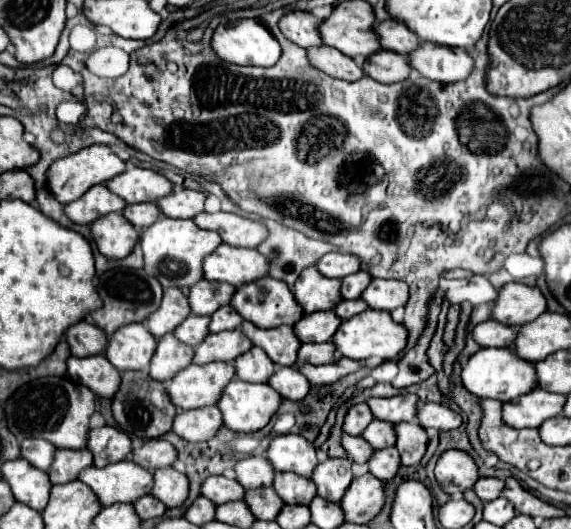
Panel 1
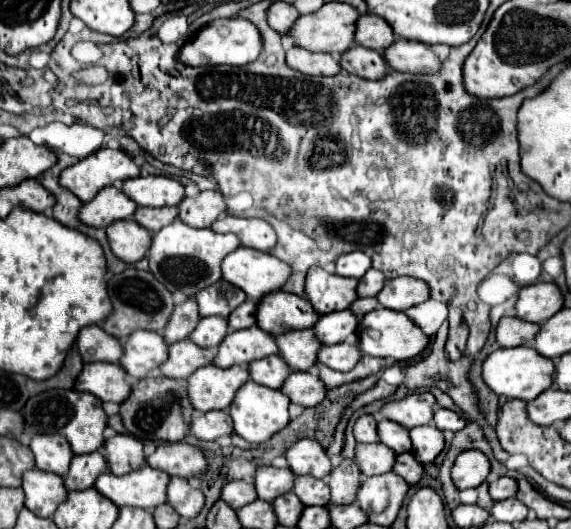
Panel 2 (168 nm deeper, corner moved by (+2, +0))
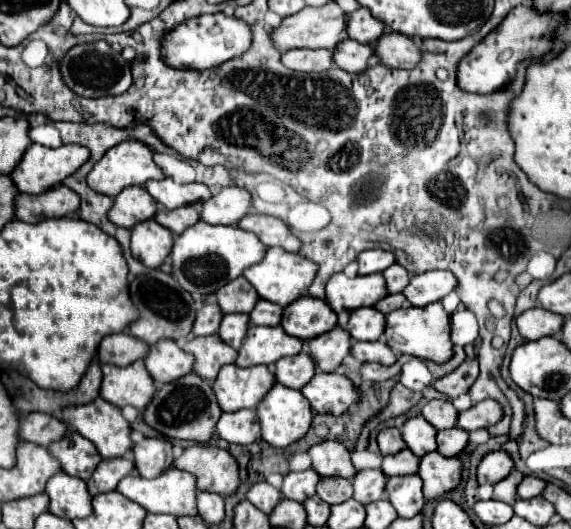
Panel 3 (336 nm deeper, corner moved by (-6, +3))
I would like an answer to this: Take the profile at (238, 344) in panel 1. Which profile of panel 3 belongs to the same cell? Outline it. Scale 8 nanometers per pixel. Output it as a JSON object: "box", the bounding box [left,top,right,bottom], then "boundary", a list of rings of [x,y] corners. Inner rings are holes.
{"box":[236,326,302,366],"boundary":[[[250,326],[242,348],[238,350],[236,366],[274,364],[284,356],[294,356],[302,350],[302,340],[284,334],[280,326]]]}

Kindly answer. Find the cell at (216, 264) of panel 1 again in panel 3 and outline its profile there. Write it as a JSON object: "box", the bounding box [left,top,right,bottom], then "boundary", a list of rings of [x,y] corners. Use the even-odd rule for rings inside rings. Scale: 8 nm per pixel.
{"box":[244,248,316,306],"boundary":[[[268,248],[264,258],[256,266],[250,266],[244,270],[244,278],[256,288],[260,298],[274,302],[274,304],[280,304],[280,306],[286,306],[288,302],[298,298],[312,284],[314,274],[316,274],[314,262],[302,258],[300,254],[286,252],[282,248]]]}

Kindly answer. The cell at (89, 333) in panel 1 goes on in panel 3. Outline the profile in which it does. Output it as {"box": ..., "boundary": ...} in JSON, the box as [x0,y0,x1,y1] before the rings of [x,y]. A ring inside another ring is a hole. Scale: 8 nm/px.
{"box":[98,332,148,366],"boundary":[[[124,332],[108,334],[102,338],[98,346],[98,360],[100,364],[128,366],[136,358],[144,358],[146,350],[148,350],[148,344],[140,342],[138,338],[132,338],[130,334],[124,334]]]}

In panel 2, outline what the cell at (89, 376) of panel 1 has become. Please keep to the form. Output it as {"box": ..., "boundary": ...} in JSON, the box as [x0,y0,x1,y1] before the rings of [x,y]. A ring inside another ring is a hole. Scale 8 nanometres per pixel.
{"box":[76,363,132,403],"boundary":[[[86,363],[76,381],[76,389],[112,403],[120,403],[124,397],[128,397],[128,393],[132,393],[120,363]]]}

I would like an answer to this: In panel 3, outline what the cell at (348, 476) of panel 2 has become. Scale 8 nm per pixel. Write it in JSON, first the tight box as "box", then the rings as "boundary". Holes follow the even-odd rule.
{"box":[352,470,386,504],"boundary":[[[358,470],[356,476],[352,478],[354,484],[354,500],[362,502],[362,504],[370,504],[376,500],[384,498],[384,480],[386,476],[382,474],[382,470]]]}

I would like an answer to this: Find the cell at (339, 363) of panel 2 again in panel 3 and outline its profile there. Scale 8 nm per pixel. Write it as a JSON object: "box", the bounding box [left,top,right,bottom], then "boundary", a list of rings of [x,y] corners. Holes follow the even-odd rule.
{"box":[350,340,396,364],"boundary":[[[376,340],[376,342],[354,342],[350,348],[350,356],[354,356],[360,362],[378,362],[378,364],[394,364],[396,356],[392,354],[392,350],[388,350],[388,346],[384,346],[384,342]]]}

